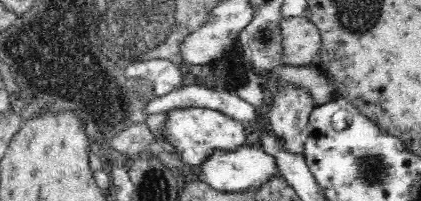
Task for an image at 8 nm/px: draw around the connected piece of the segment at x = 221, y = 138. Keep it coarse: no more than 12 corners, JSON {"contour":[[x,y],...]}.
{"contour":[[216,109],[169,110],[166,141],[195,168],[239,149],[240,121]]}

